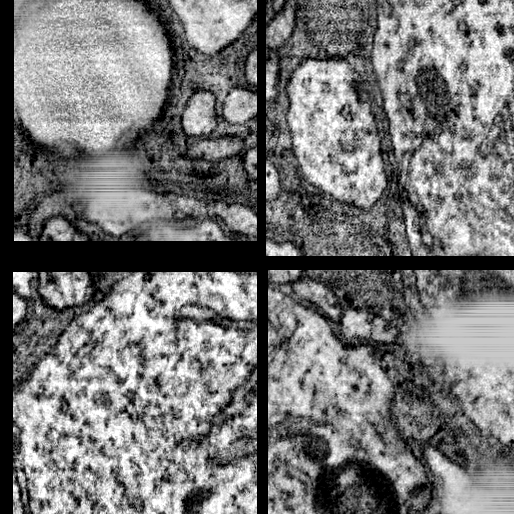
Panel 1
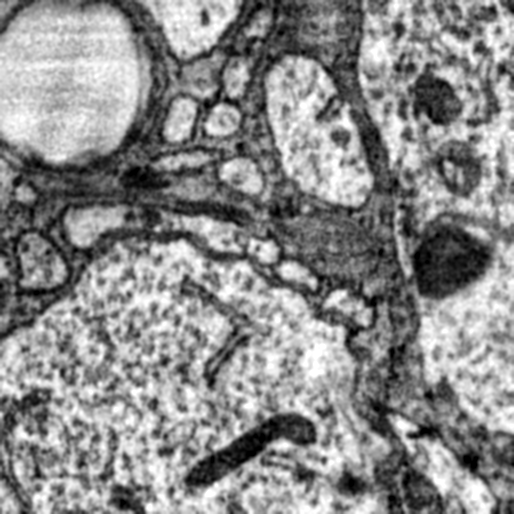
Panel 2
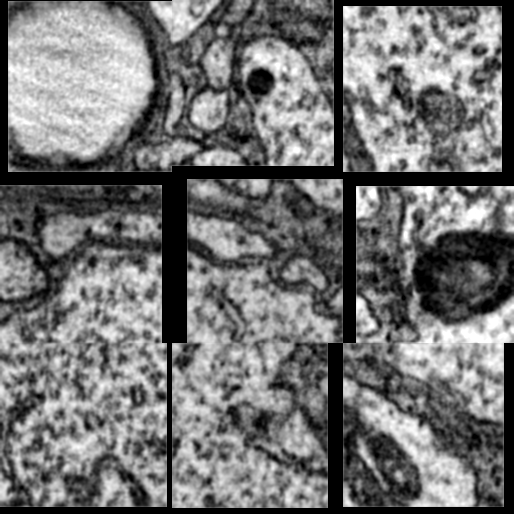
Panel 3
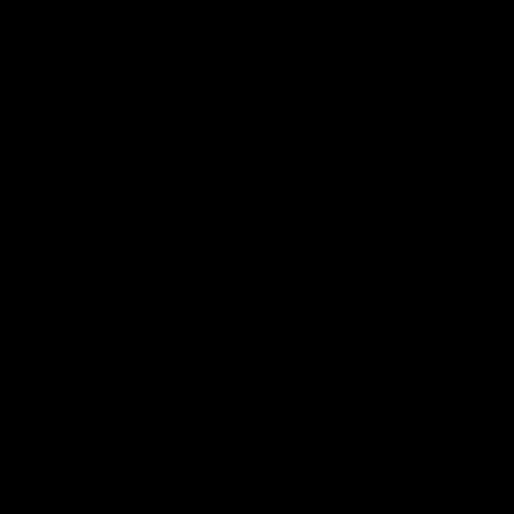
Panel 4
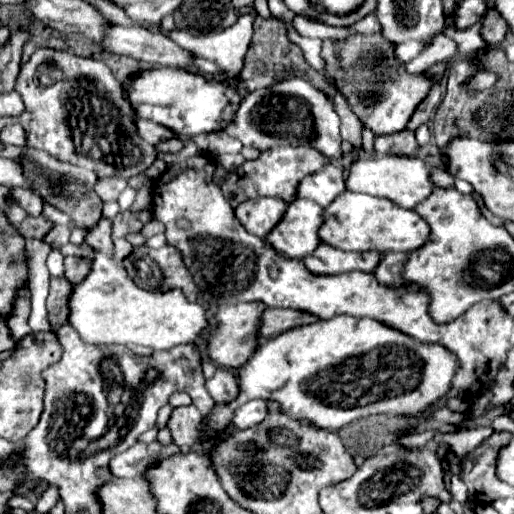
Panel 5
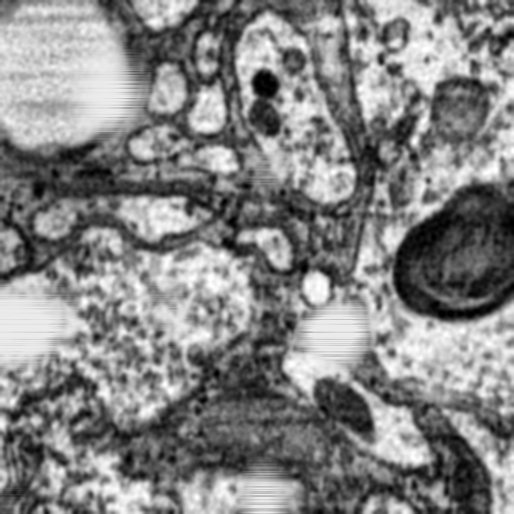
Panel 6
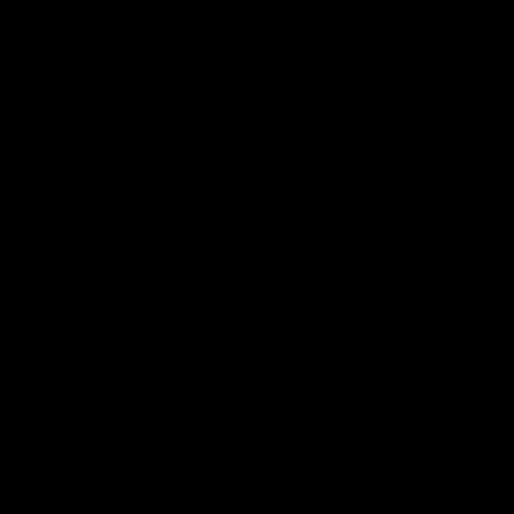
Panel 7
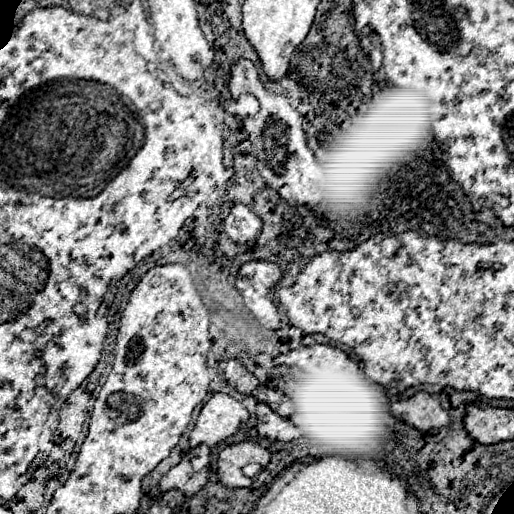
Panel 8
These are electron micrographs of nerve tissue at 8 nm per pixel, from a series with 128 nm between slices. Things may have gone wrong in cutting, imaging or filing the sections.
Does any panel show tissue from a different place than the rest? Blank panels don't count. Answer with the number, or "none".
5

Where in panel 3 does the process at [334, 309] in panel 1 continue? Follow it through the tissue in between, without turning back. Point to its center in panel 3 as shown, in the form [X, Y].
[301, 269]

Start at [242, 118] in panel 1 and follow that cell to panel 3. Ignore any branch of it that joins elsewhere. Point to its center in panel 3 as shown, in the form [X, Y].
[210, 111]

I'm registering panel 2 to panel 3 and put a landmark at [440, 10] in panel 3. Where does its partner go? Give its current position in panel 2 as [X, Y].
[453, 4]

